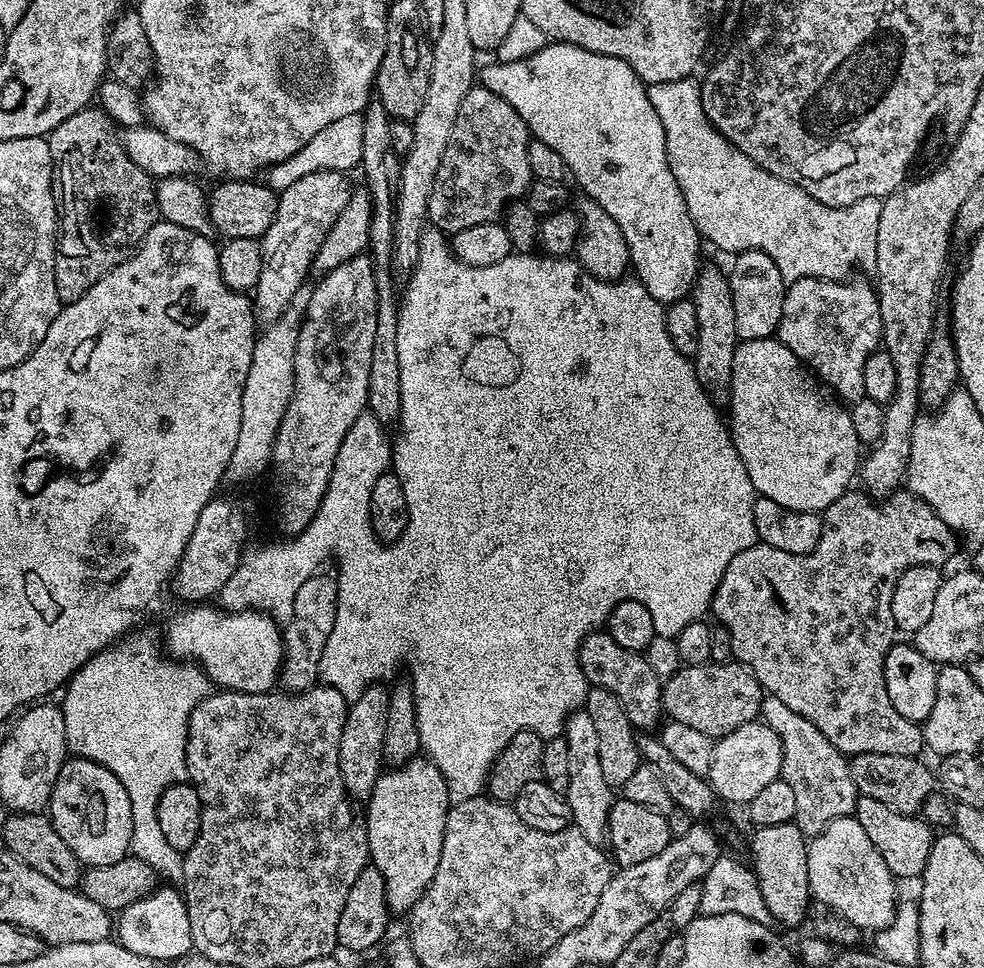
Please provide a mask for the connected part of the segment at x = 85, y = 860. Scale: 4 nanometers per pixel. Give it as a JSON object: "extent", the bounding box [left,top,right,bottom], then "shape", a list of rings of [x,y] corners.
{"extent":[47,756,132,868],"shape":[[[85,756],[65,759],[48,800],[47,815],[52,821],[58,838],[74,850],[81,865],[88,868],[110,866],[123,856],[129,855],[132,847],[132,815],[126,786],[106,766]]]}

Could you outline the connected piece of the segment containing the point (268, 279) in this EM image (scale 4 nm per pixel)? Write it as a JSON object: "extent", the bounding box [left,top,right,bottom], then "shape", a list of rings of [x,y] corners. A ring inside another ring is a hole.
{"extent":[254,170,354,322],"shape":[[[330,170],[311,172],[298,178],[298,182],[290,182],[290,186],[286,186],[279,193],[280,201],[276,217],[262,237],[264,261],[262,262],[260,280],[254,289],[254,308],[261,321],[271,322],[281,319],[285,315],[284,307],[295,298],[300,283],[307,275],[309,276],[312,259],[318,254],[318,246],[322,246],[322,238],[326,238],[330,226],[334,226],[338,214],[342,214],[342,210],[352,197],[354,188],[353,185],[348,185],[347,178],[348,176],[343,172],[331,172]]]}

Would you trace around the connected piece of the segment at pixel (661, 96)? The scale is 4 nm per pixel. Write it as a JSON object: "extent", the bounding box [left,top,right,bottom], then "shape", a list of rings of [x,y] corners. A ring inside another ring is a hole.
{"extent":[647,78,882,282],"shape":[[[689,78],[658,82],[647,85],[647,90],[662,122],[670,170],[682,190],[688,213],[701,224],[707,239],[709,236],[722,251],[729,254],[744,252],[747,248],[761,248],[770,254],[770,258],[774,258],[778,270],[788,282],[800,280],[803,276],[840,278],[855,260],[875,261],[878,220],[882,218],[882,203],[877,197],[868,196],[845,208],[835,208],[816,200],[797,184],[762,170],[708,121],[701,85],[694,81]]]}

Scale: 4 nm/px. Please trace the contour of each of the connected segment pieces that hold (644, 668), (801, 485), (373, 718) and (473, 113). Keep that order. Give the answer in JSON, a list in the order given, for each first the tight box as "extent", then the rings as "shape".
[{"extent":[580,630,664,730],"shape":[[[597,630],[582,642],[580,665],[591,687],[608,688],[618,698],[618,702],[622,702],[622,710],[626,710],[626,718],[630,718],[633,728],[652,730],[652,727],[655,729],[661,723],[664,689],[661,677],[650,670],[647,655],[626,650],[626,646],[618,646],[618,642],[614,642],[607,631]]]},{"extent":[731,338,862,513],"shape":[[[779,338],[737,343],[731,408],[732,441],[759,495],[774,498],[790,510],[823,513],[853,487],[852,479],[857,479],[862,464],[862,445],[854,432],[852,413],[825,391]]]},{"extent":[338,686,389,802],"shape":[[[373,686],[367,689],[359,699],[351,701],[347,709],[342,738],[338,746],[338,766],[340,777],[344,783],[344,791],[360,802],[371,796],[377,780],[382,775],[382,734],[386,734],[386,718],[388,717],[389,693],[383,687]]]},{"extent":[427,86,534,234],"shape":[[[473,86],[458,109],[449,141],[446,142],[441,164],[434,174],[433,189],[428,200],[427,219],[432,219],[431,227],[445,234],[455,234],[468,227],[499,221],[513,202],[527,197],[534,183],[528,157],[530,133],[520,115],[498,94],[483,86]]]}]

